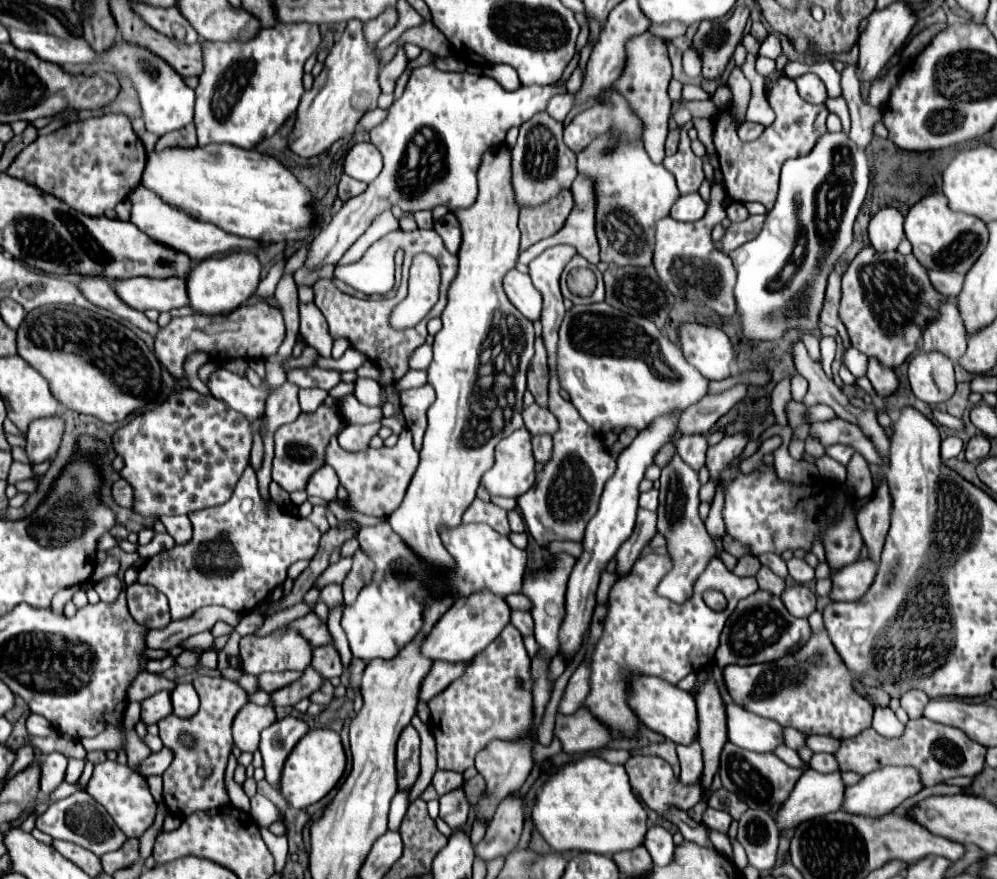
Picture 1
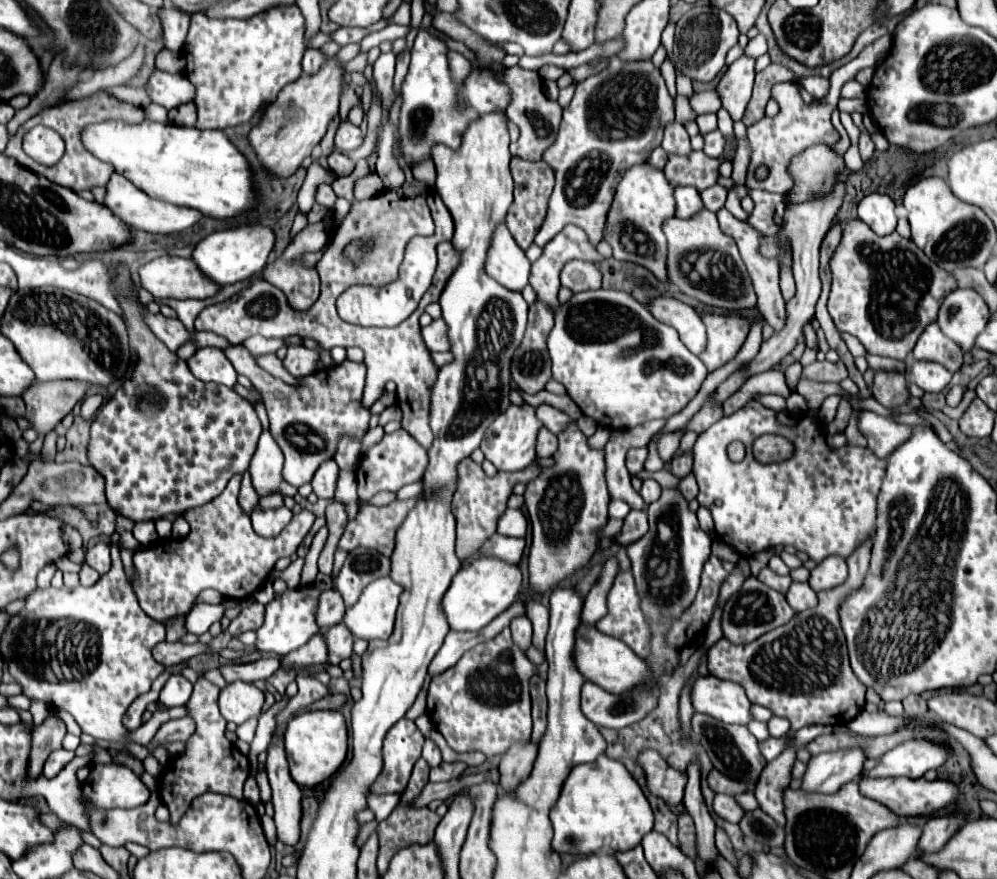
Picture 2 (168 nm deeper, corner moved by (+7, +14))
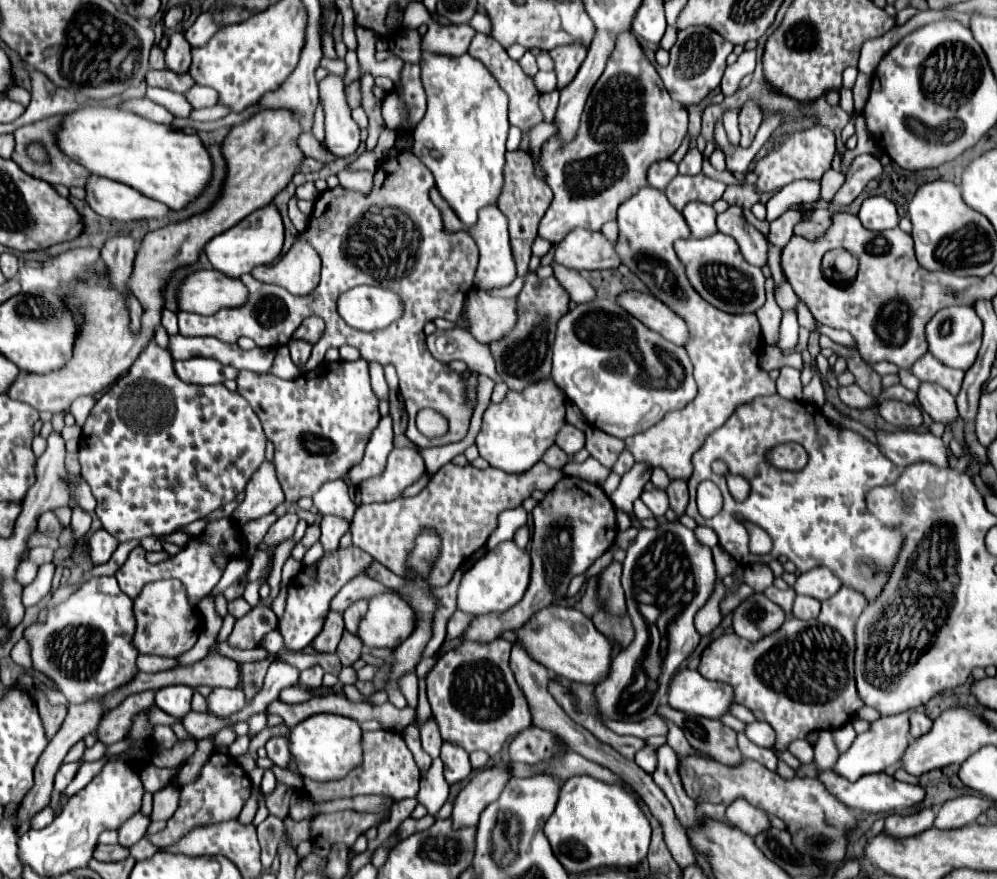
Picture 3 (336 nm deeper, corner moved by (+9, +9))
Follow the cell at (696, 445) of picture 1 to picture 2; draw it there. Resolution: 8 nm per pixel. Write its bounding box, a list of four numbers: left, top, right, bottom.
[670,450,692,478]

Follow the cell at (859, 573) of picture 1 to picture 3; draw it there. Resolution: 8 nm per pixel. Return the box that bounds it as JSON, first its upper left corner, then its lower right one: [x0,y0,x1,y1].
[792,567,842,601]

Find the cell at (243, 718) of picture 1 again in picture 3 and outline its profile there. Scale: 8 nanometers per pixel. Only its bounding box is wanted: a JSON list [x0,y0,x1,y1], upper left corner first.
[208,689,246,717]

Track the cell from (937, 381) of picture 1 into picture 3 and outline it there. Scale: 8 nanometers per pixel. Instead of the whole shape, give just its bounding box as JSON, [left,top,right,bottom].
[918,383,958,425]

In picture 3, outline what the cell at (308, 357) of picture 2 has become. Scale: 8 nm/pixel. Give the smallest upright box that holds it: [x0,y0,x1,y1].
[288,339,312,365]

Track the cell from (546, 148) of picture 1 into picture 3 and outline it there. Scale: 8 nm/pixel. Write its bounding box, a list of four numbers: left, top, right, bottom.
[468,33,542,151]

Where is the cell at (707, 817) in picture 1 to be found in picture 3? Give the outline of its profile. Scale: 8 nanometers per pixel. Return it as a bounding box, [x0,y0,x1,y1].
[726,799,772,835]

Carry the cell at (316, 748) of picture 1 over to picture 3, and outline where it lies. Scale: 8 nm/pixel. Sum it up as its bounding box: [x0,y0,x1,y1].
[288,713,362,781]

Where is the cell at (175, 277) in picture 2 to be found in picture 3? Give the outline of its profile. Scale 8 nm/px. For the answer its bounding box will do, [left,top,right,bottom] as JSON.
[178,271,248,315]

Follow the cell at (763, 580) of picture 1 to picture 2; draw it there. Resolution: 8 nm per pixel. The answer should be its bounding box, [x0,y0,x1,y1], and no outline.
[758,568,792,594]

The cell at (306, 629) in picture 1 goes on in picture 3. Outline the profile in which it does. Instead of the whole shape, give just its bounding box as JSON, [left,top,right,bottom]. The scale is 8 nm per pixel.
[332,575,392,611]

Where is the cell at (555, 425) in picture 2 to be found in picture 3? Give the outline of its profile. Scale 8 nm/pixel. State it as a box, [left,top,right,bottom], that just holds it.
[556,425,584,457]

